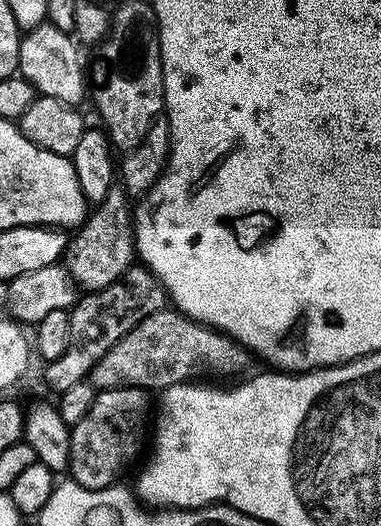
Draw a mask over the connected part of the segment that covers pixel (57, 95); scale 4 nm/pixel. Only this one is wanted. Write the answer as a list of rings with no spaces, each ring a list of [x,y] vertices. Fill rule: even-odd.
[[[52,24],[30,30],[21,39],[20,77],[28,81],[40,97],[80,107],[85,98],[85,66],[81,63],[81,52],[82,47],[73,34],[59,32]]]

